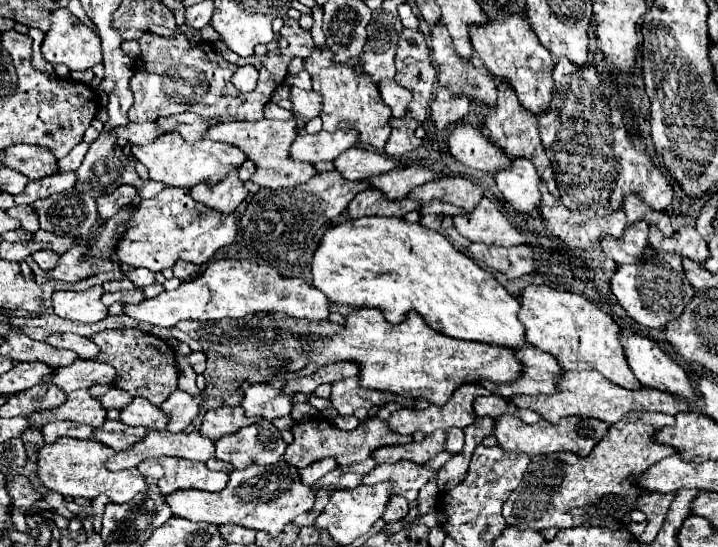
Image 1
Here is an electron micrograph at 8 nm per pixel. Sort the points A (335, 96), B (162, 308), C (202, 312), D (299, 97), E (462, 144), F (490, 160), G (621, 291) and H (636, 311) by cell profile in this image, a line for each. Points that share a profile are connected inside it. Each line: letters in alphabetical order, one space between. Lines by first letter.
A
B C
D
E F
G H

